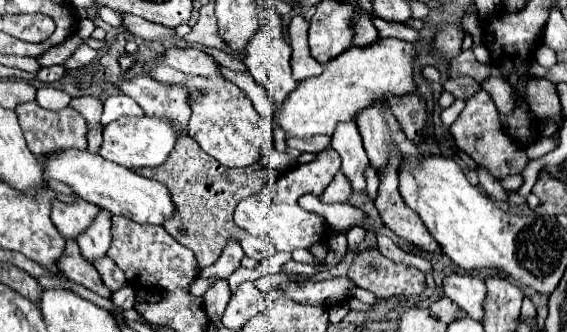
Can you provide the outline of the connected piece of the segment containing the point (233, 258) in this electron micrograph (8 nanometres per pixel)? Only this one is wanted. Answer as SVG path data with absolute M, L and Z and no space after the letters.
M229 242L227 248L223 250L221 258L211 264L209 268L201 270L203 278L215 278L215 280L227 280L239 266L241 266L241 258L243 258L243 250L237 242Z

